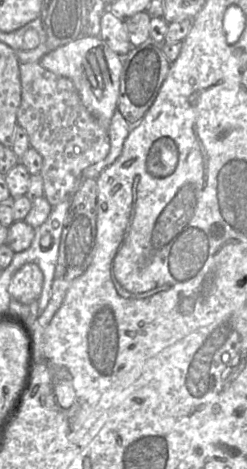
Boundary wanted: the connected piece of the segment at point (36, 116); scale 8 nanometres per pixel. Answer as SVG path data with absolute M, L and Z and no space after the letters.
M21 63L21 104L17 123L29 137L30 148L43 158L40 176L44 198L54 207L70 201L82 182L83 172L105 159L110 151L108 129L103 128L84 106L74 83L39 63Z

